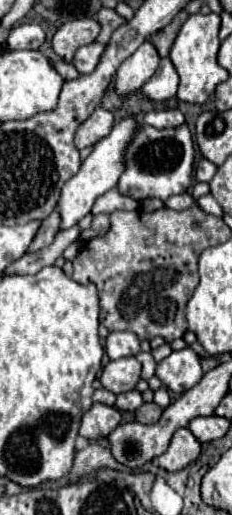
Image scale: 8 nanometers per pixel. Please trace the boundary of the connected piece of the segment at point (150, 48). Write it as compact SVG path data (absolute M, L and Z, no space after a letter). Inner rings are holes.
M145 40L135 54L131 54L117 70L117 76L115 76L115 90L117 94L125 96L129 92L135 92L139 90L157 70L159 66L159 54L155 50L155 46Z

